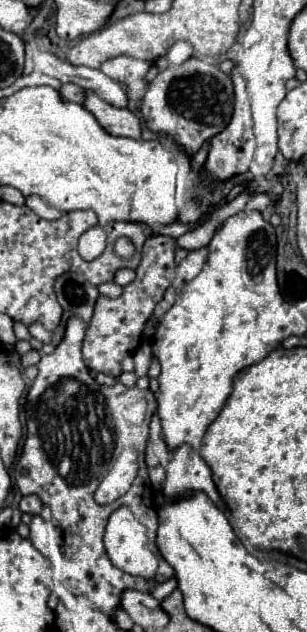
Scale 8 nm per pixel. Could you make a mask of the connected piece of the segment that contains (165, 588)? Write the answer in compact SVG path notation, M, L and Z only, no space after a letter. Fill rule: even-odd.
M172 577L172 579L166 579L164 583L158 583L150 593L152 593L158 601L162 601L162 599L168 597L176 587L178 587L178 585L176 585L176 581L174 581L174 577Z

